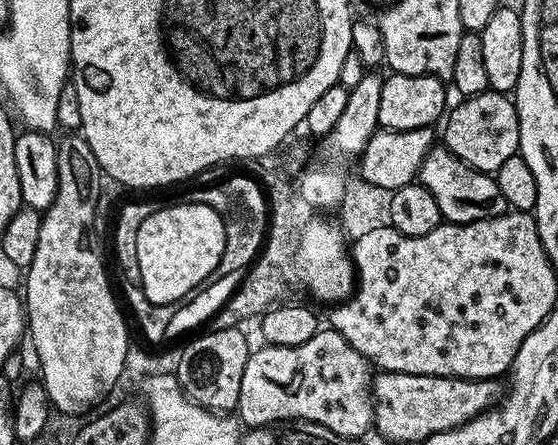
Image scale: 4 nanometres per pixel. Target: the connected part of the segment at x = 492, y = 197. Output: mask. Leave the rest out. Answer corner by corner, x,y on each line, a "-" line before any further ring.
442,144
433,146
425,156
418,180
436,199
436,204
447,223
467,224
486,220
488,217
501,216
508,208
506,199
499,192
497,179
493,175
476,171
462,159
456,158

